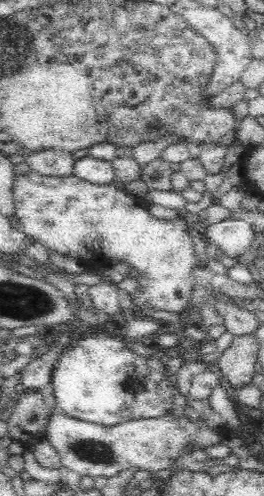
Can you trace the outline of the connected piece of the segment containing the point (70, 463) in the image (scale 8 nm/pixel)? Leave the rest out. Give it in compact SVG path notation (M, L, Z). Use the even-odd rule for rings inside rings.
M53 413L45 427L45 441L47 441L60 456L61 465L68 470L77 472L82 476L114 477L114 475L128 468L139 468L150 472L161 471L172 466L183 455L186 446L194 446L194 450L208 449L210 446L219 444L219 440L226 435L227 431L211 432L208 426L203 424L202 419L198 423L191 422L190 416L175 420L172 415L154 418L154 420L130 420L124 424L112 427L104 427L90 422L83 422L70 418L63 413Z

